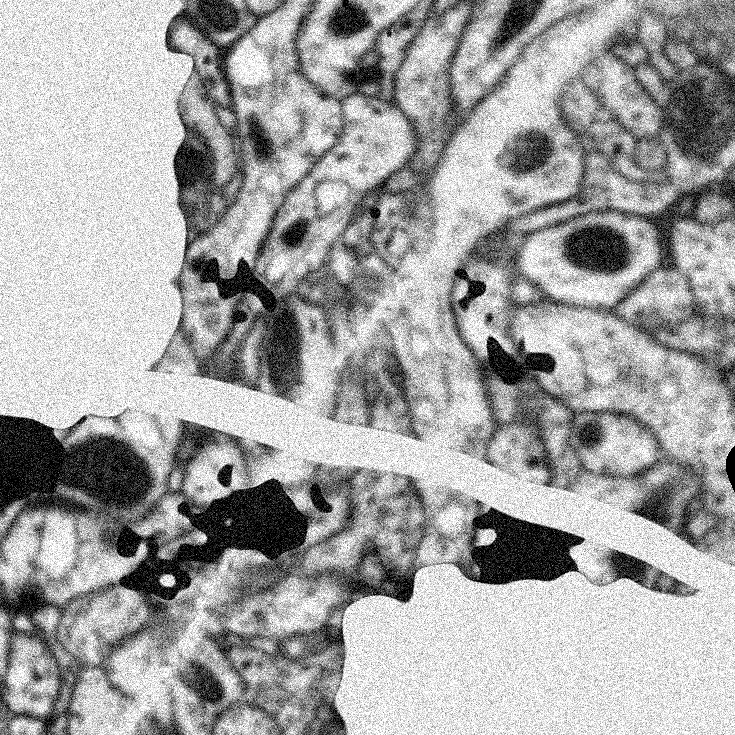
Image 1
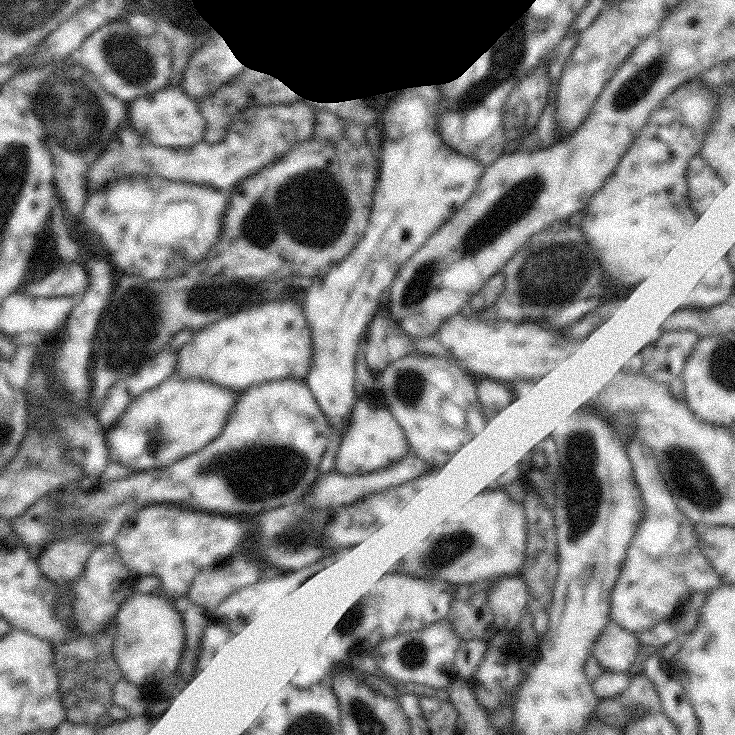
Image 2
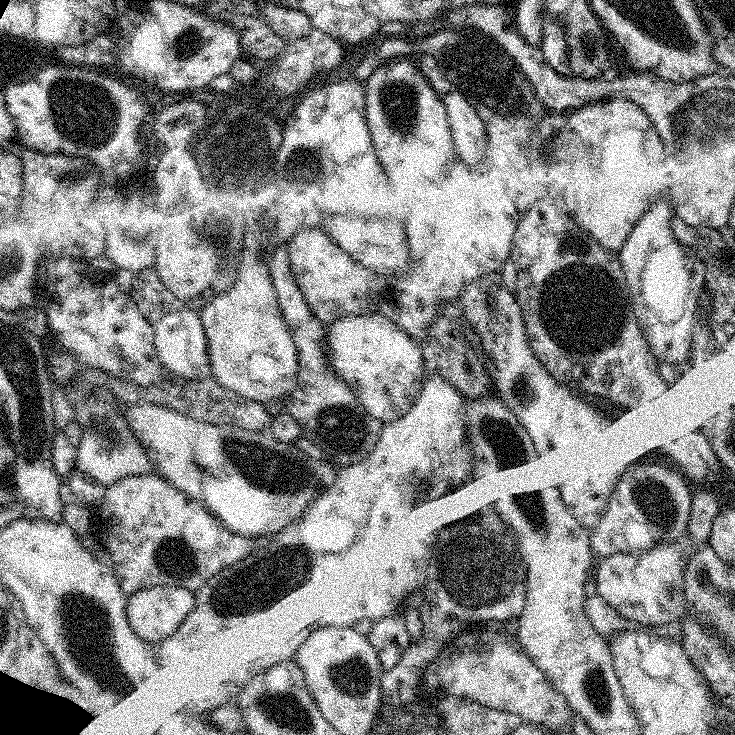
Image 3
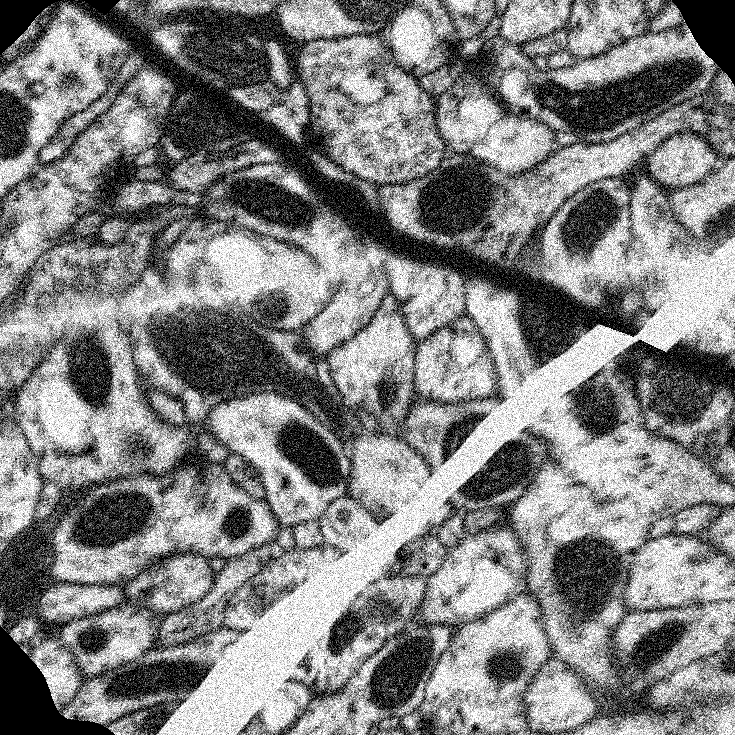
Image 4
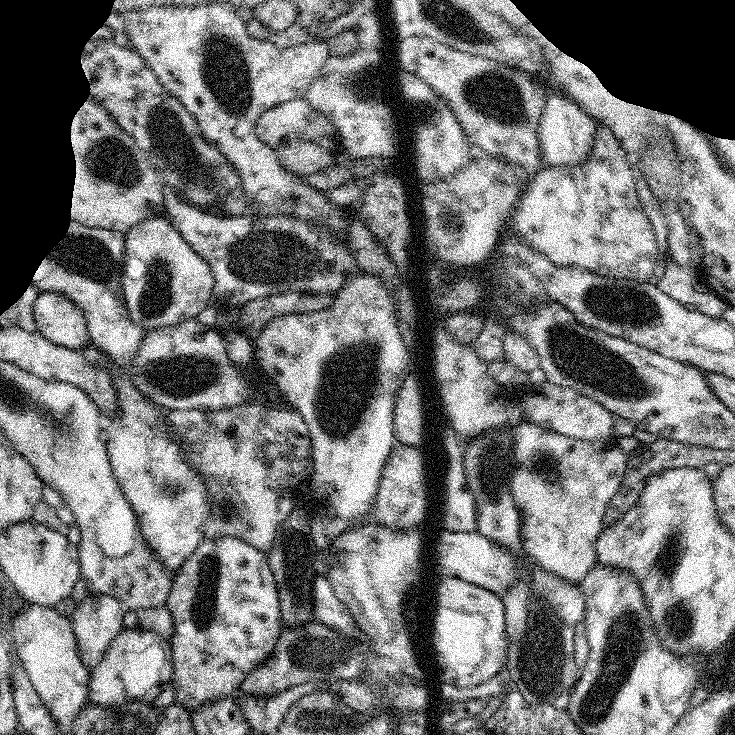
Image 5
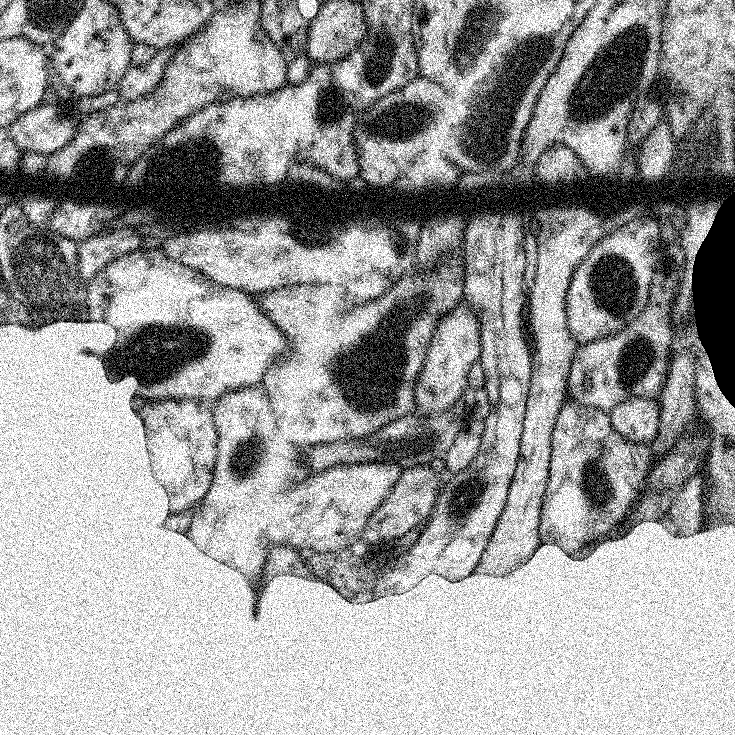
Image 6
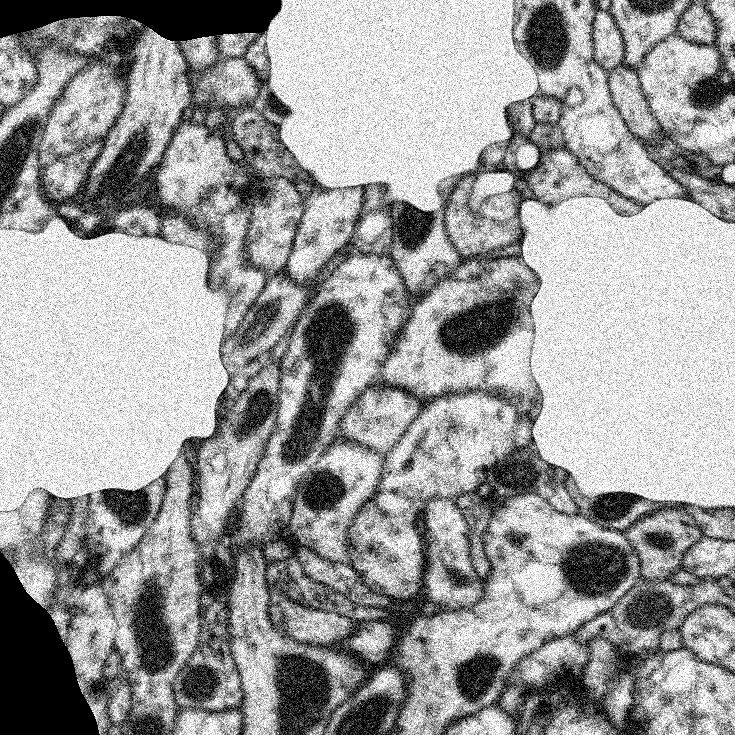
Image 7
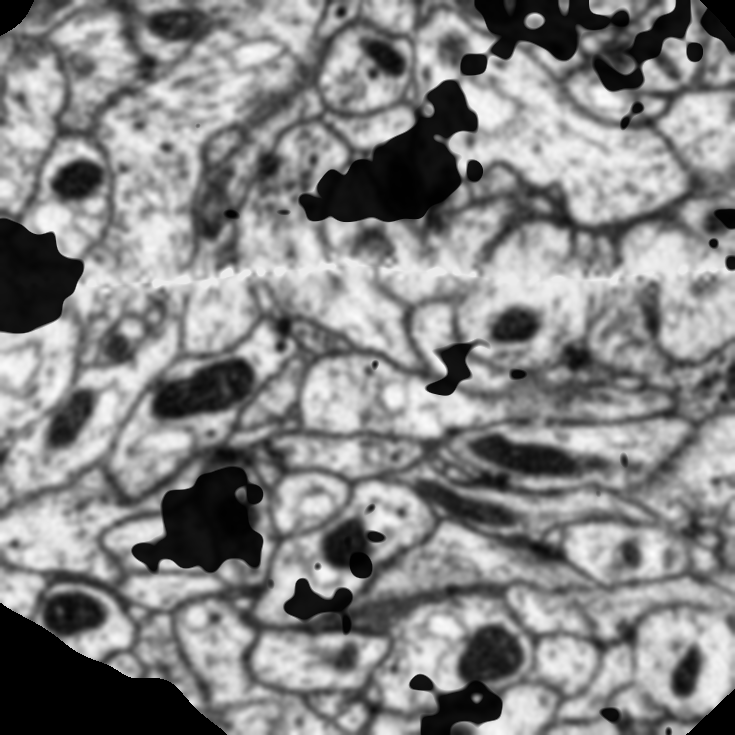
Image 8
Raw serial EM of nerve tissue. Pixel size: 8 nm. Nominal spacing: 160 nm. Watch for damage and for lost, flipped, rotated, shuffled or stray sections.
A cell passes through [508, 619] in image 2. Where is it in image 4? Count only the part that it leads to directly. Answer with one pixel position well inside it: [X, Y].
[348, 525]

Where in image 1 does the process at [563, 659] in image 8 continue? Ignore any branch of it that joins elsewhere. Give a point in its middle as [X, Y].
[609, 443]

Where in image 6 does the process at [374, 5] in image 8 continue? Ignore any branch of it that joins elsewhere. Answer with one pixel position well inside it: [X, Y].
[234, 53]

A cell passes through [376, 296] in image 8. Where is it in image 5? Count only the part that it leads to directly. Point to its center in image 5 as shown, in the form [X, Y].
[373, 567]

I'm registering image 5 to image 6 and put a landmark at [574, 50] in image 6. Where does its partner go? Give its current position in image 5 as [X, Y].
[180, 84]

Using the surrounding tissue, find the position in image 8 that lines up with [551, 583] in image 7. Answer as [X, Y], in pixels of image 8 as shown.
[485, 88]

